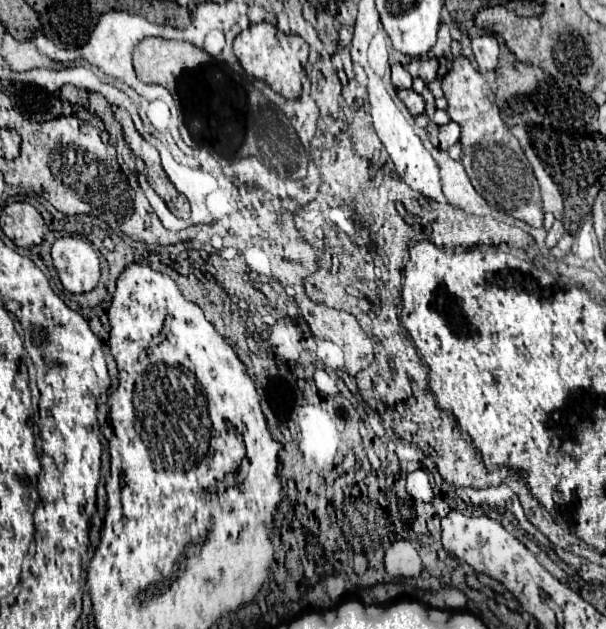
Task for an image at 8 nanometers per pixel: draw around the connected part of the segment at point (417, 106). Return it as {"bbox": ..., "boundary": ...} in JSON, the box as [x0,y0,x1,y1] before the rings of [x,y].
{"bbox":[398,90,424,116],"boundary":[[[398,90],[398,98],[406,104],[406,108],[410,110],[412,116],[420,116],[424,114],[424,100],[422,96],[418,96],[414,90]]]}

